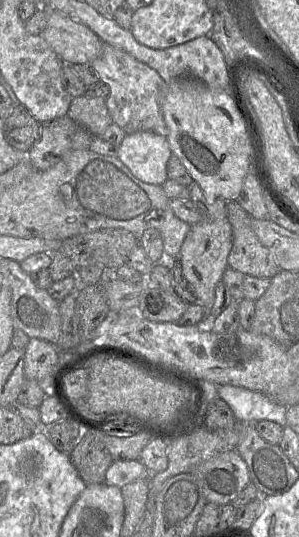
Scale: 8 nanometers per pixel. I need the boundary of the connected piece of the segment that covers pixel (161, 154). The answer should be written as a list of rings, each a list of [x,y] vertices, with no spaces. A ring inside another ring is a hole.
[[[150,131],[126,134],[117,158],[140,181],[162,185],[167,178],[167,163],[172,156],[167,137]]]

